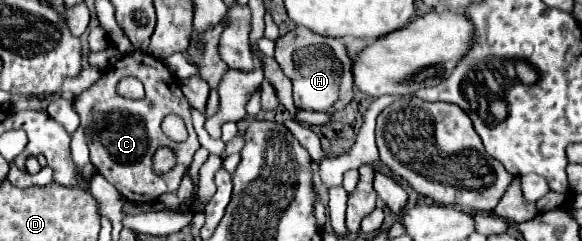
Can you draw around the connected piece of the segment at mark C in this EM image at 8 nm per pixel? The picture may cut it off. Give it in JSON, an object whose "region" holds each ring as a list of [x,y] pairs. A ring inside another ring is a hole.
{"region":[[[136,50],[122,56],[98,78],[96,84],[92,84],[74,100],[74,110],[80,116],[80,126],[86,130],[88,136],[90,162],[128,202],[154,202],[156,198],[160,198],[160,194],[176,192],[184,170],[192,162],[196,148],[200,148],[190,120],[190,104],[176,84],[176,76],[164,66],[162,60],[146,52],[140,54]],[[124,76],[134,76],[144,84],[144,100],[124,100],[116,94],[116,84]],[[166,114],[178,114],[184,118],[188,128],[186,142],[172,142],[168,136],[162,134],[160,122]],[[162,146],[168,146],[174,152],[176,166],[166,174],[156,174],[152,170],[152,158],[154,152]]]}

